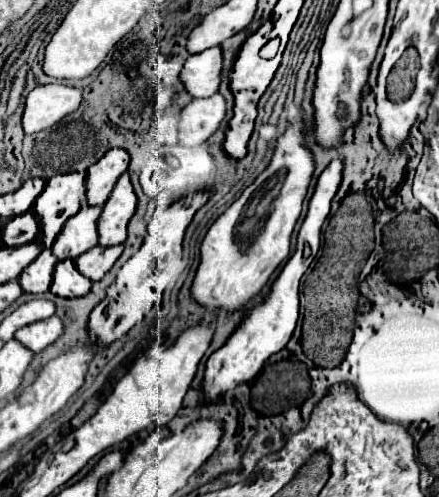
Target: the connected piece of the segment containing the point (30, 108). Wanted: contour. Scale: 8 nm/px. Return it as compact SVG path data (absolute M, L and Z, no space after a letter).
M48 84L36 86L28 98L24 108L22 126L26 134L42 132L64 116L76 112L82 104L82 88L72 88L64 84Z

